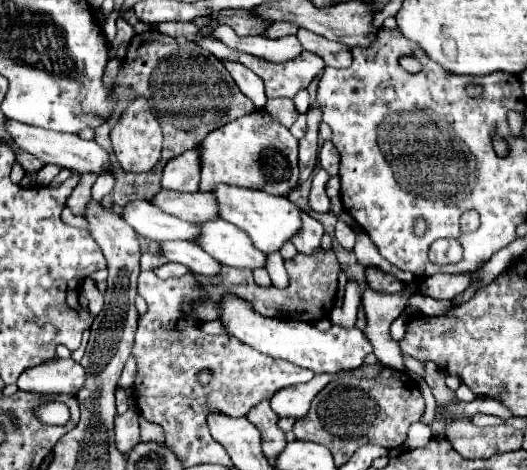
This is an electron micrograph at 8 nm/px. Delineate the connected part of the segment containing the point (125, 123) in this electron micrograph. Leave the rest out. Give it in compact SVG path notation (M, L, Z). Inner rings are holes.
M136 97L128 103L126 111L118 117L116 127L112 129L110 139L116 159L124 171L148 171L156 165L160 155L160 125L148 109L148 101L144 97Z

